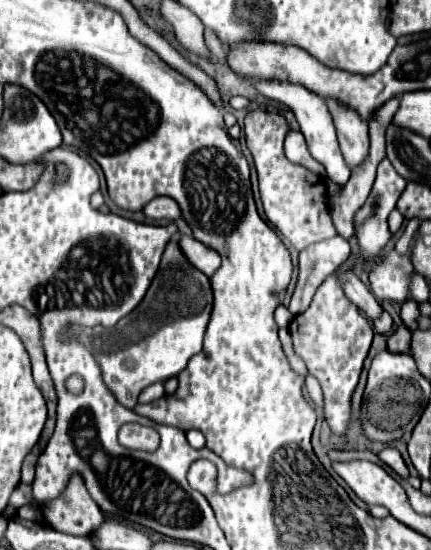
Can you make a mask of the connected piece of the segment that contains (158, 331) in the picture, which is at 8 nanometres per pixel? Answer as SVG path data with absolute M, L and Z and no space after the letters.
M172 240L162 254L160 268L140 306L112 330L94 326L94 332L90 332L96 344L92 354L102 368L102 378L122 406L132 410L138 404L138 394L146 386L178 376L188 360L202 352L212 308L214 294L210 278L194 268L178 242Z

